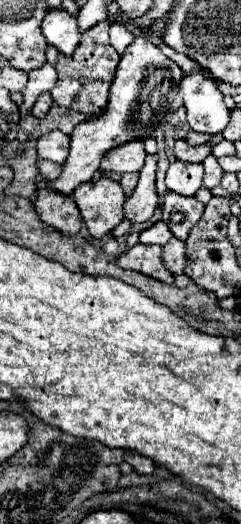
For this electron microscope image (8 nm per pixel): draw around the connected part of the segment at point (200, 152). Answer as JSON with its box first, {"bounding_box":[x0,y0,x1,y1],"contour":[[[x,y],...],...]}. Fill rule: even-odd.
{"bounding_box":[172,140,210,164],"contour":[[[178,140],[172,148],[174,158],[186,164],[202,164],[204,158],[210,154],[210,146],[202,144],[202,146],[188,146],[184,140]]]}

